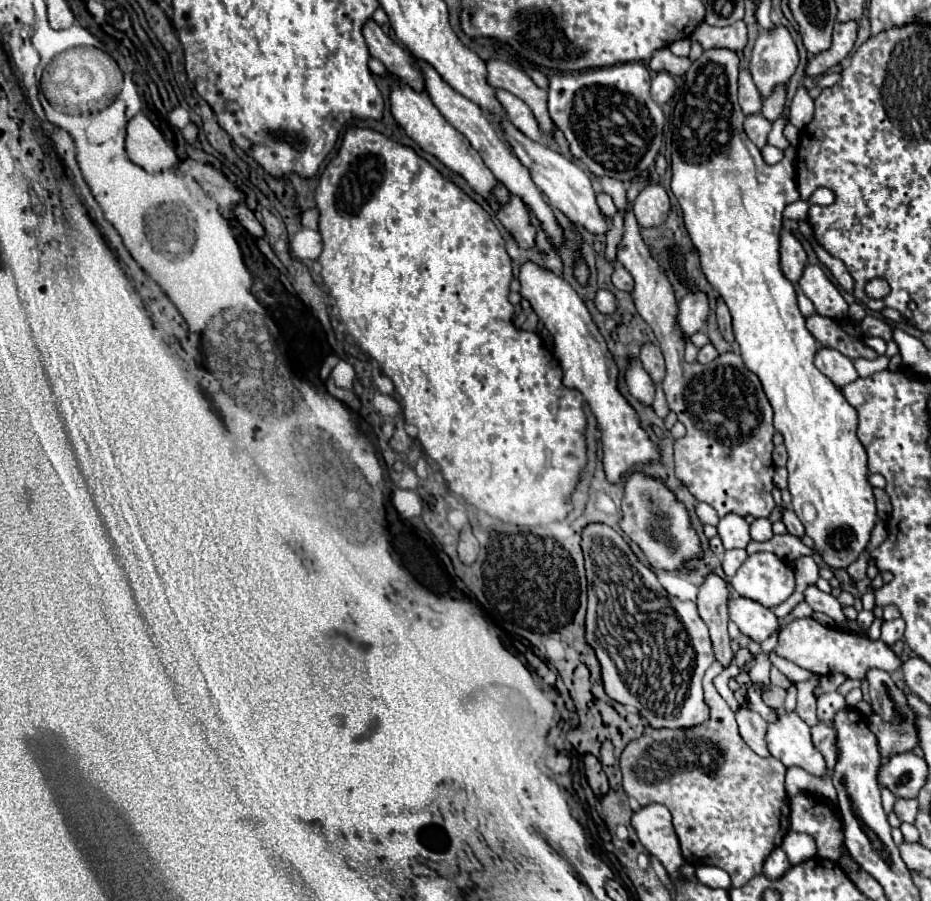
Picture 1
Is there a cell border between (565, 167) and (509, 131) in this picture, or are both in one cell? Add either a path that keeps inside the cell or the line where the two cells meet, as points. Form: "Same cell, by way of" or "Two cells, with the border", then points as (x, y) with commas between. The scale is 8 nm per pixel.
Same cell, by way of (526, 144)

